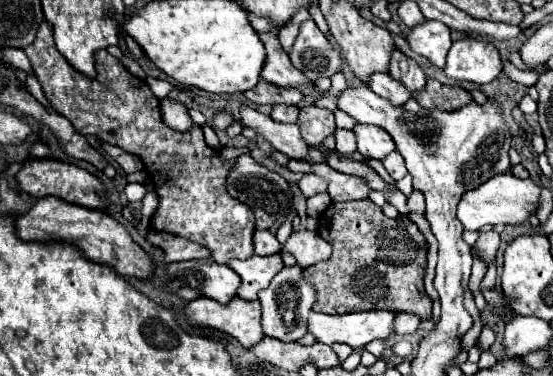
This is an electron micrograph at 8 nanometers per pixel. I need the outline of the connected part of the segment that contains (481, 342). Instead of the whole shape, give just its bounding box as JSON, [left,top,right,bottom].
[475,326,495,353]

